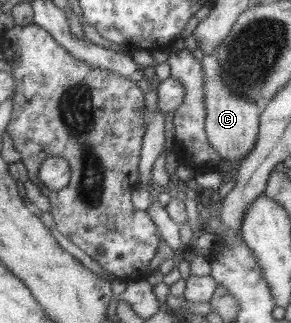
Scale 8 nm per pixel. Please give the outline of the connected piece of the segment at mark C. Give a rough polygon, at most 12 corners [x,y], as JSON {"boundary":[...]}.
{"boundary":[[217,56],[199,61],[203,129],[236,168],[254,146],[261,111],[229,90]]}

